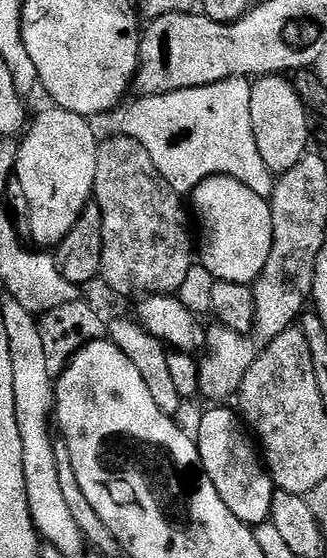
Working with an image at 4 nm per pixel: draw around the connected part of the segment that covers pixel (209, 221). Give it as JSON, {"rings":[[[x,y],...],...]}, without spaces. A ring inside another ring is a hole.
{"rings":[[[216,174],[207,180],[203,180],[193,190],[191,195],[191,210],[201,221],[201,234],[199,230],[199,262],[211,272],[211,276],[218,282],[230,282],[231,284],[243,284],[248,286],[257,281],[257,277],[263,272],[263,264],[271,256],[271,244],[273,243],[273,213],[269,207],[270,199],[259,196],[259,192],[251,192],[247,184],[235,180],[231,176]]]}

